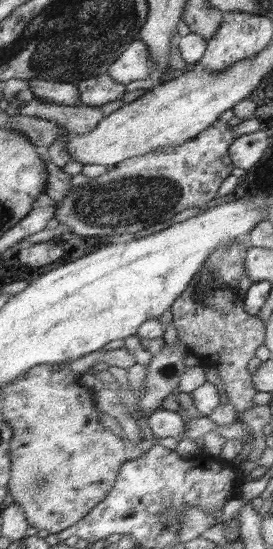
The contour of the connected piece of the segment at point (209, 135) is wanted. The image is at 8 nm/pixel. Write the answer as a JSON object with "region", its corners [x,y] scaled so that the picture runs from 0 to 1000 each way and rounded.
{"region":[[[795,219],[667,264],[476,286],[392,315],[333,324],[326,337],[271,341],[231,366],[201,370],[194,395],[216,401],[216,410],[253,412],[297,430],[495,426],[590,408],[670,381],[751,373],[788,359],[810,333],[853,311],[842,268],[864,253],[868,244],[839,224]]]}

